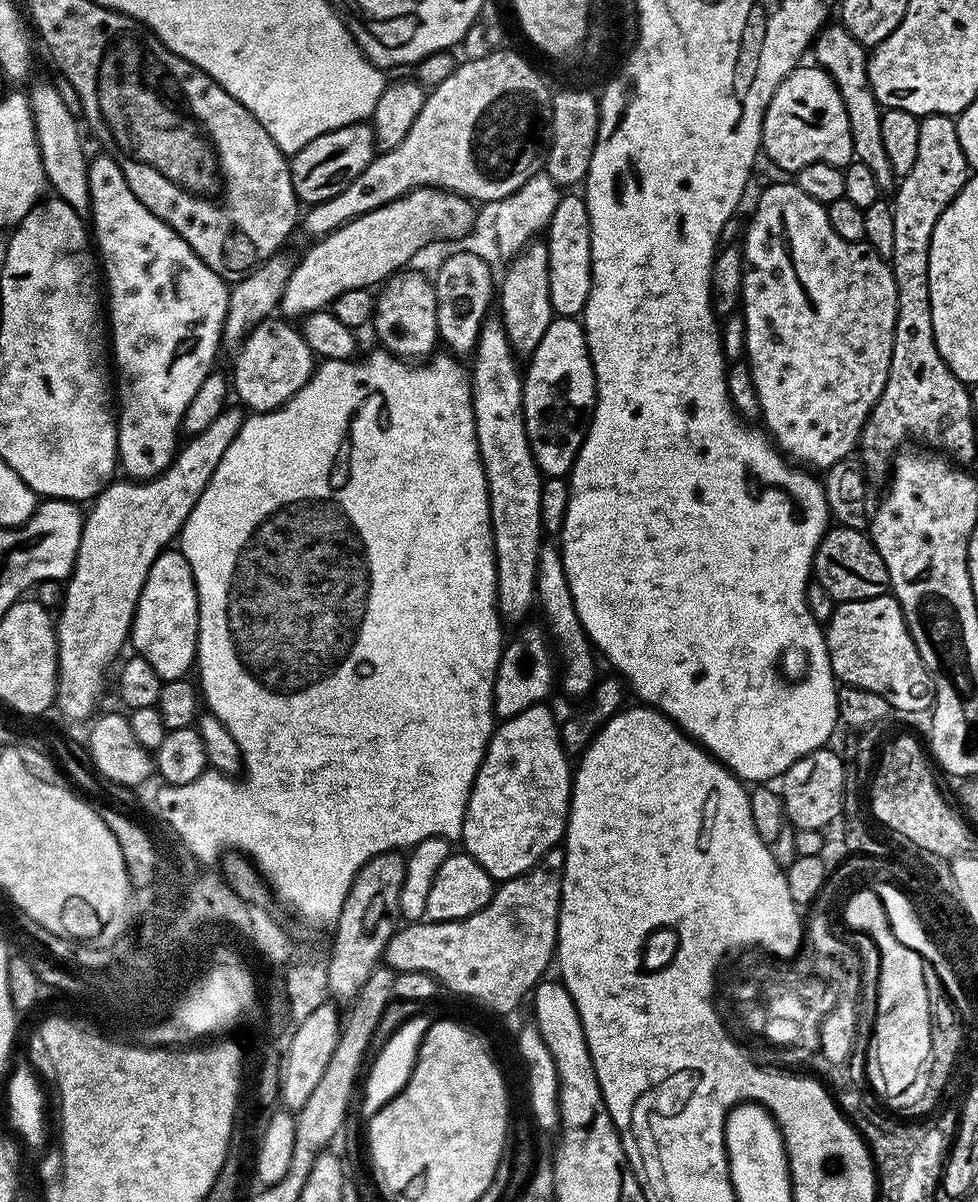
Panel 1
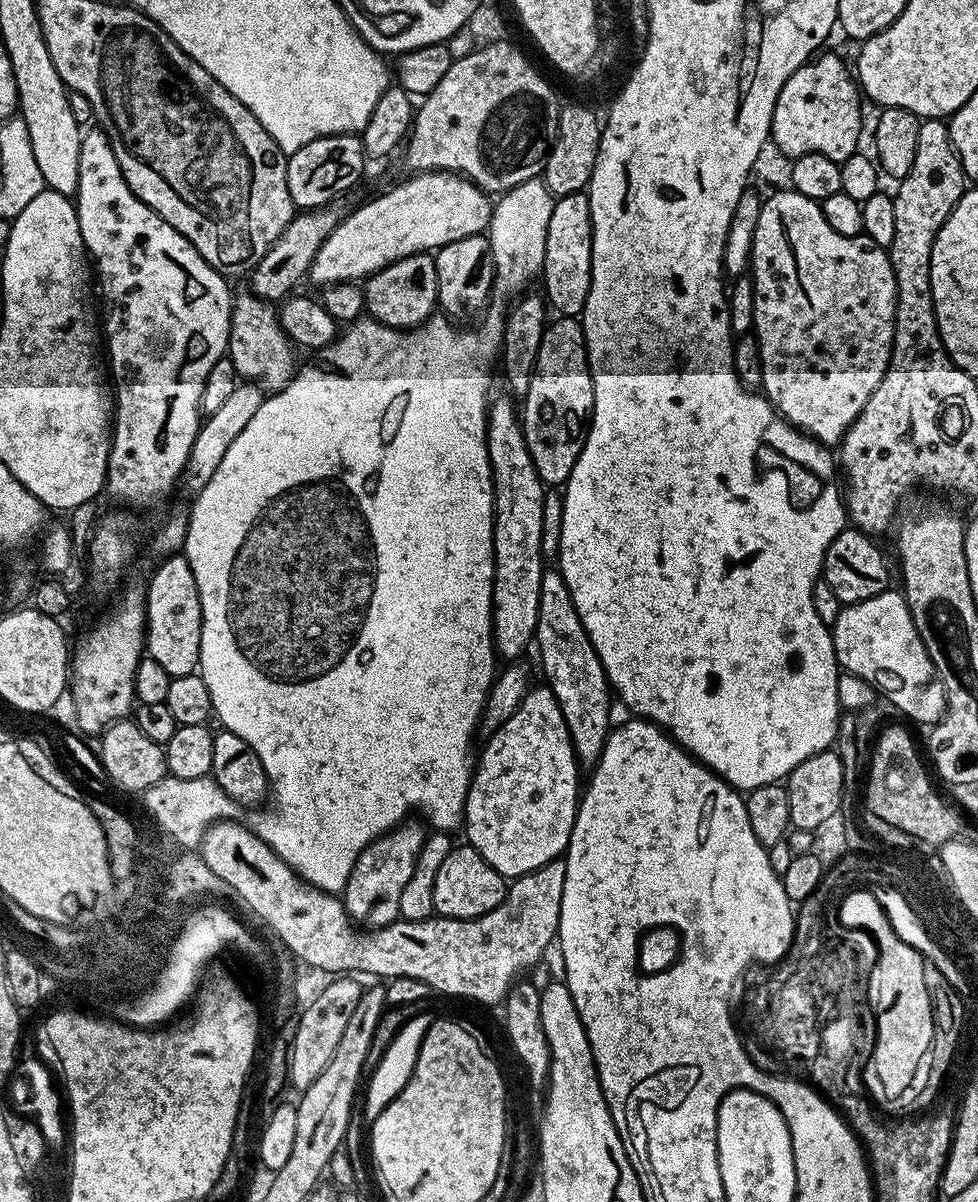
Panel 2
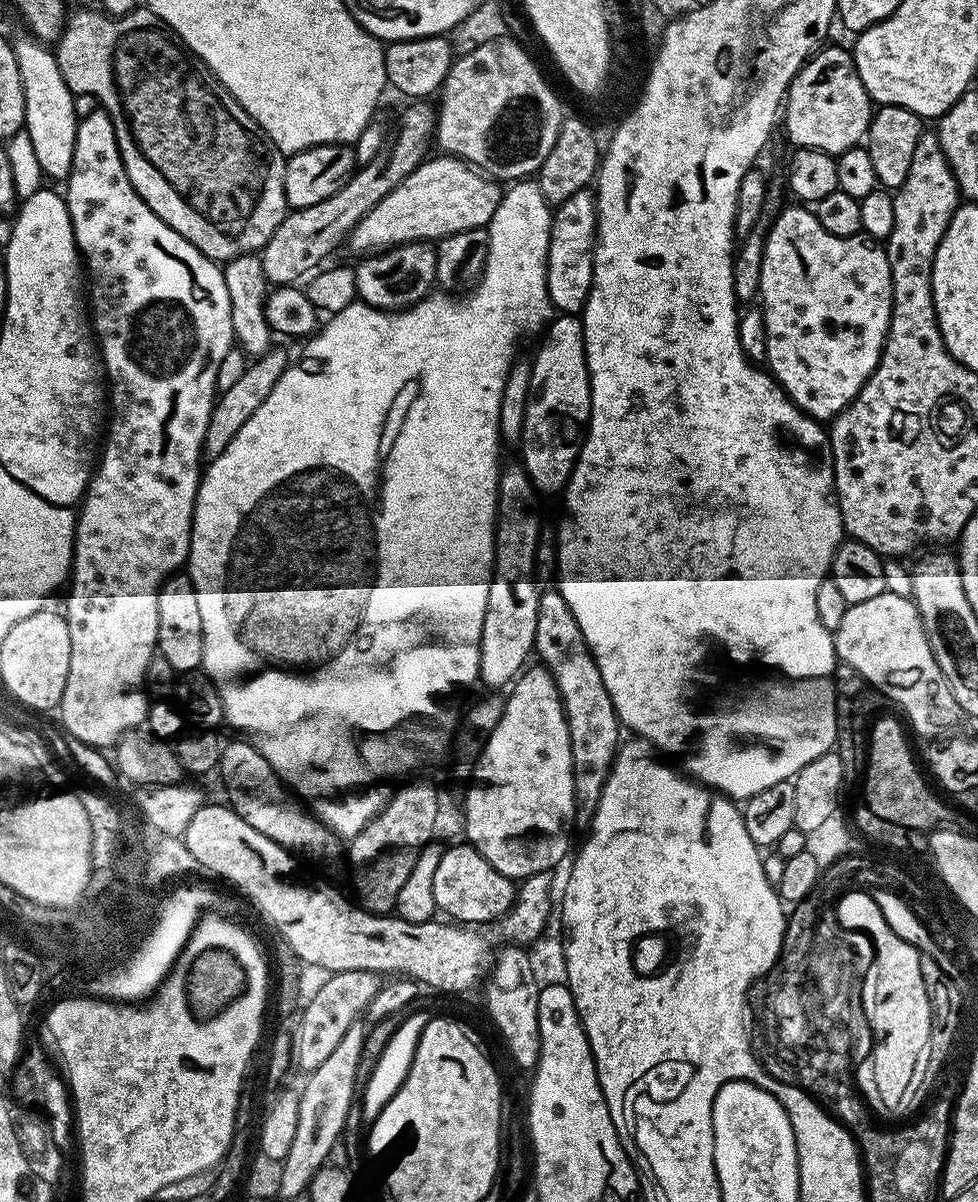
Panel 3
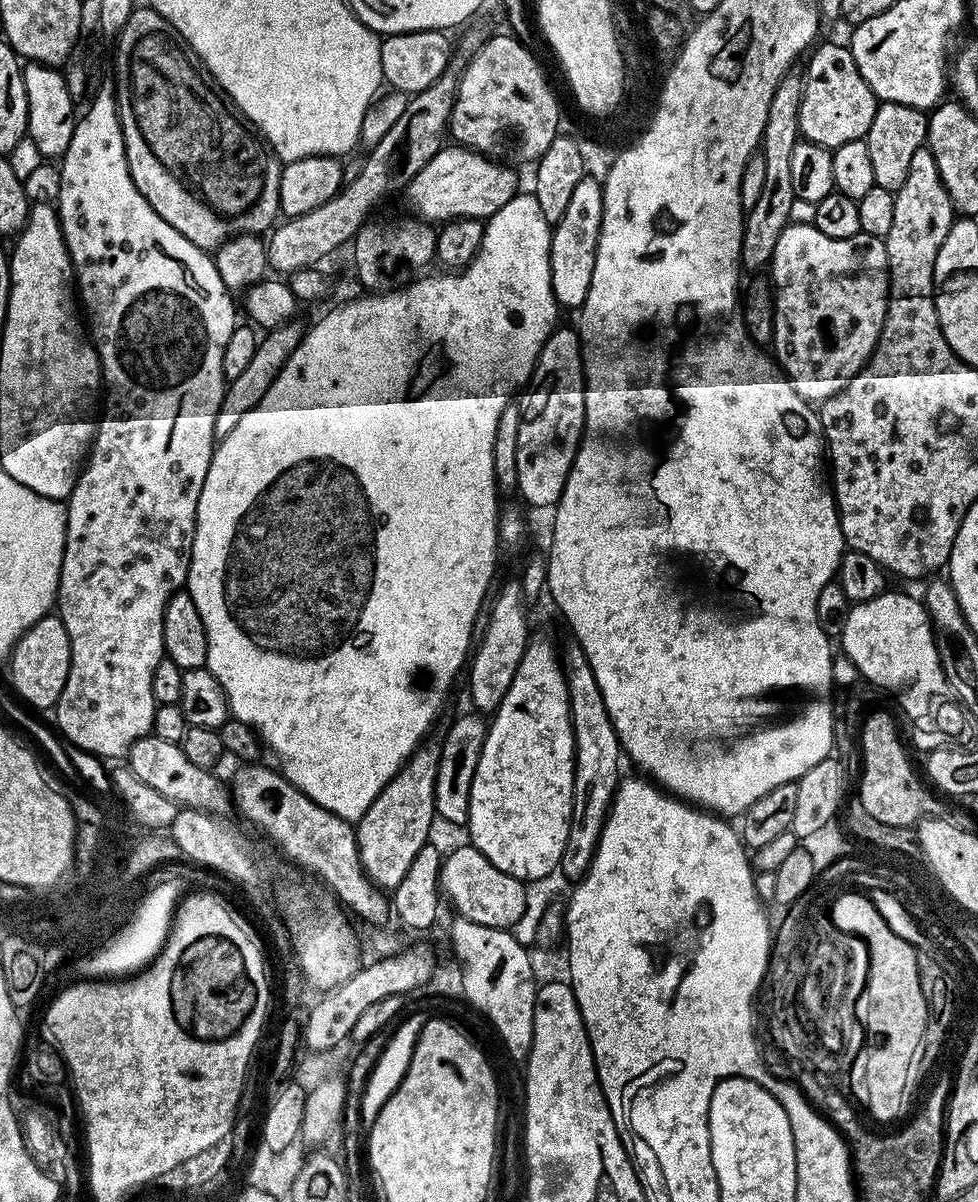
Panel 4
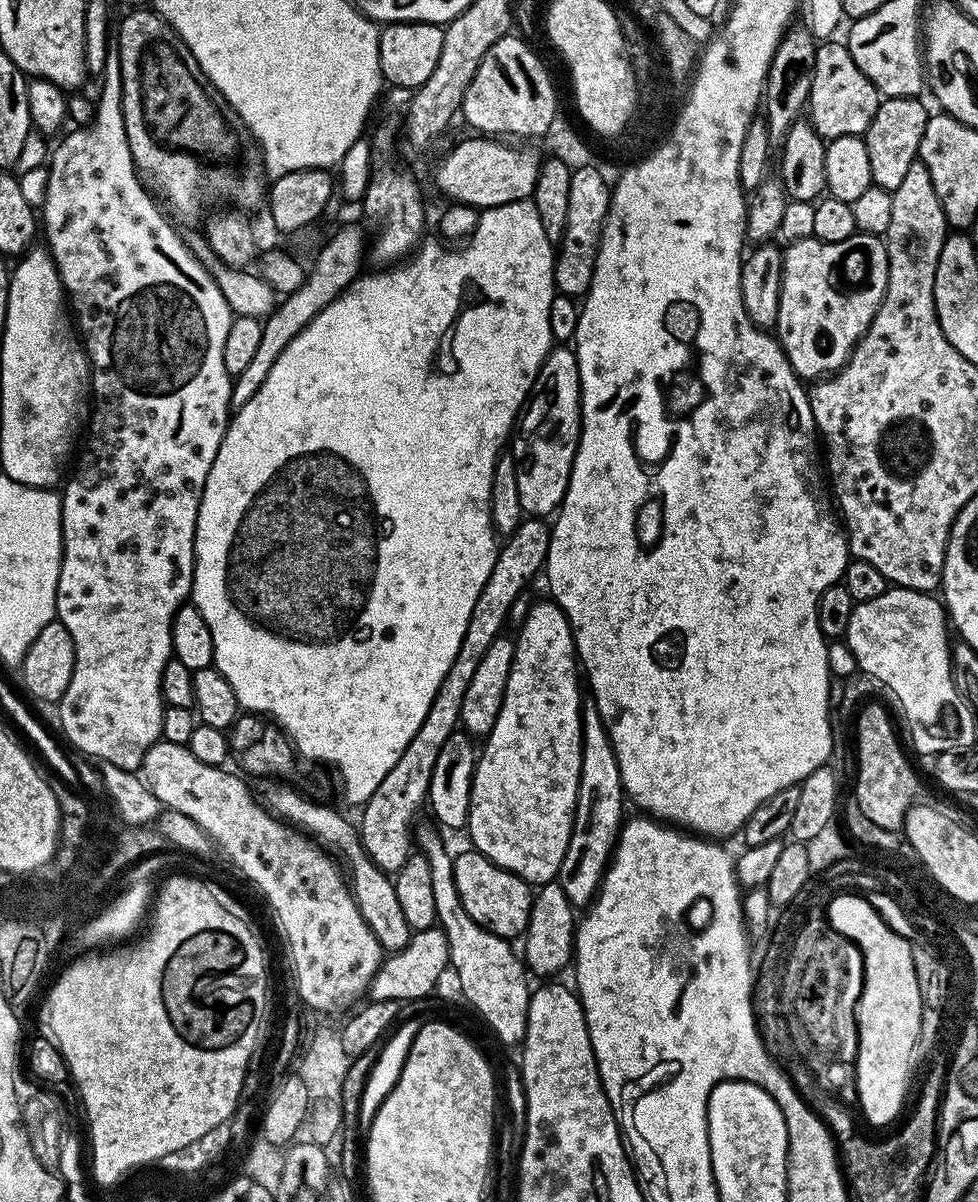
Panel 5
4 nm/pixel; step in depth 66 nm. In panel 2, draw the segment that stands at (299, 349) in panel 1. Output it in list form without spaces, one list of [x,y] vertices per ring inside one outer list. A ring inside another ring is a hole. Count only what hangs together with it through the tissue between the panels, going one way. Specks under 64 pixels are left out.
[[[248,290],[237,291],[232,302],[232,325],[228,331],[226,356],[234,362],[237,377],[259,386],[268,394],[286,387],[298,371],[296,356],[292,353],[294,343],[285,334],[277,313],[277,309],[262,297]]]

